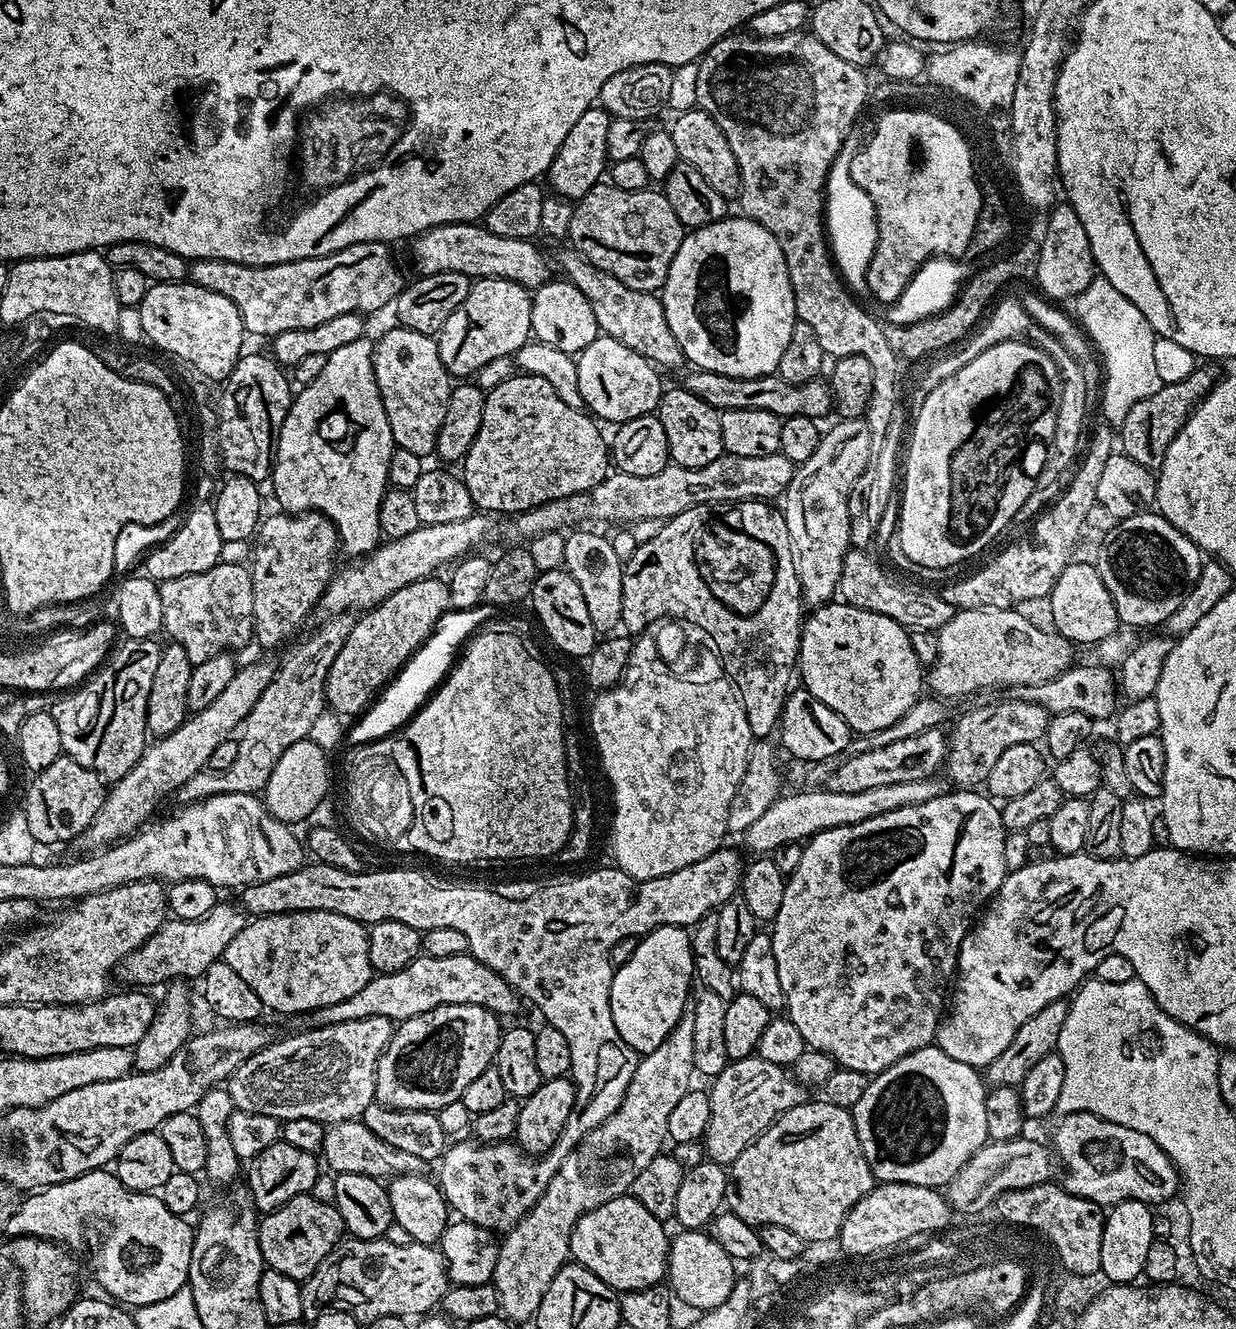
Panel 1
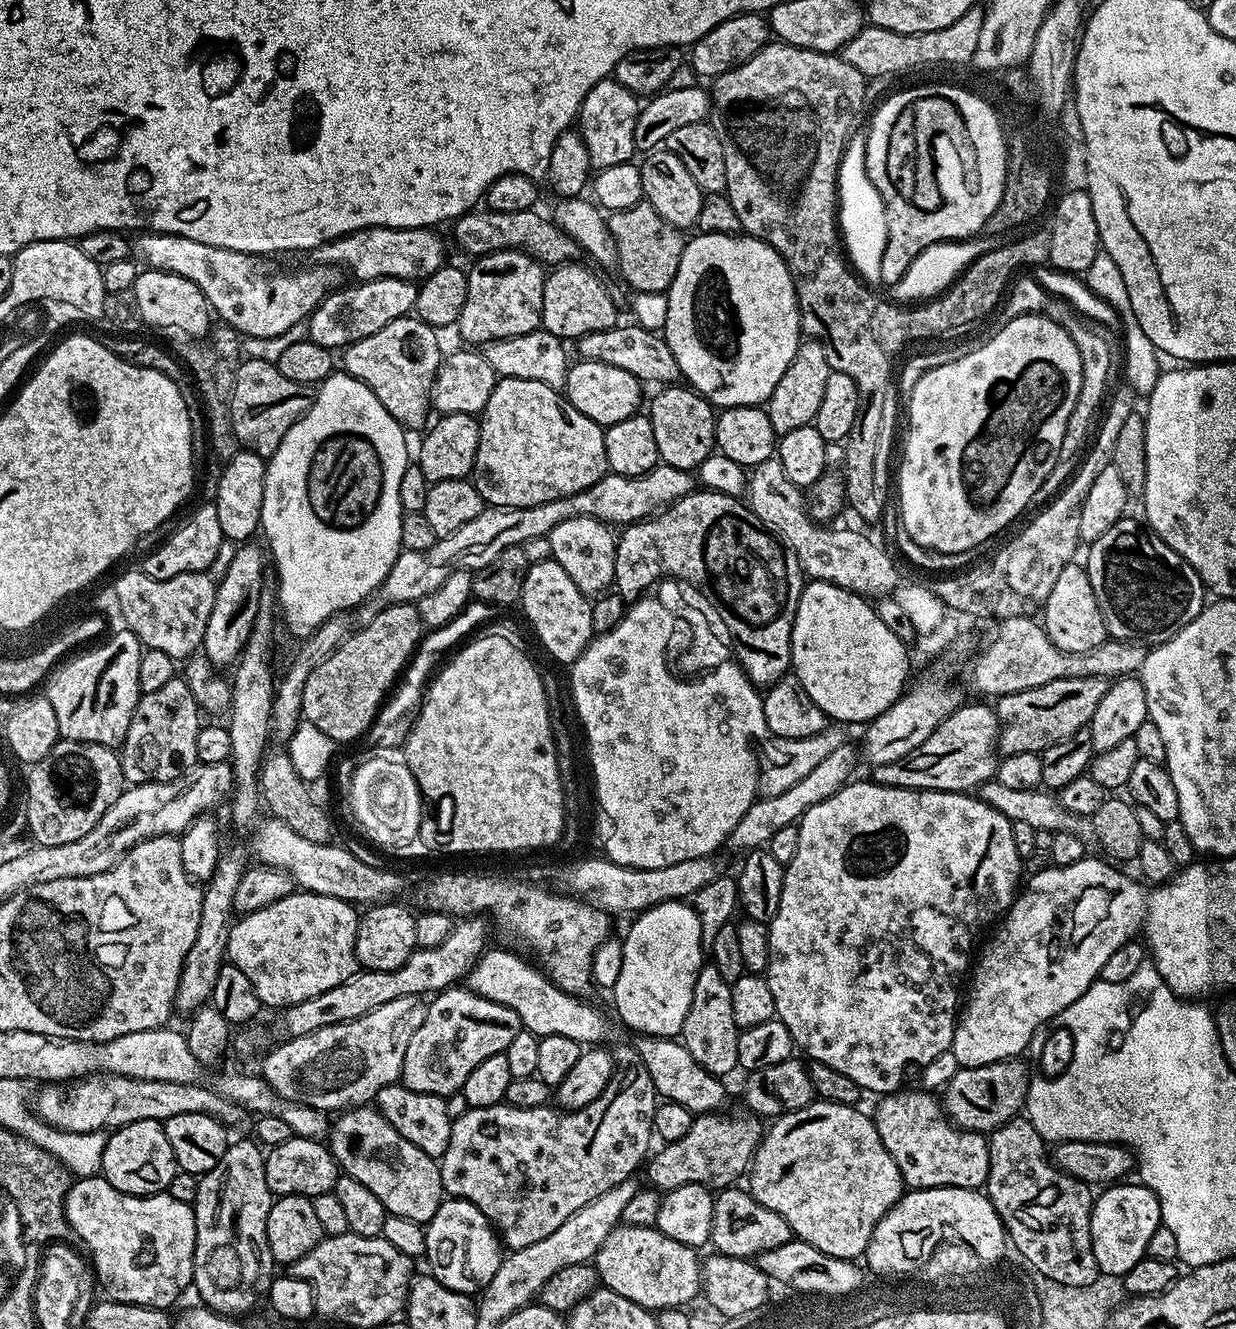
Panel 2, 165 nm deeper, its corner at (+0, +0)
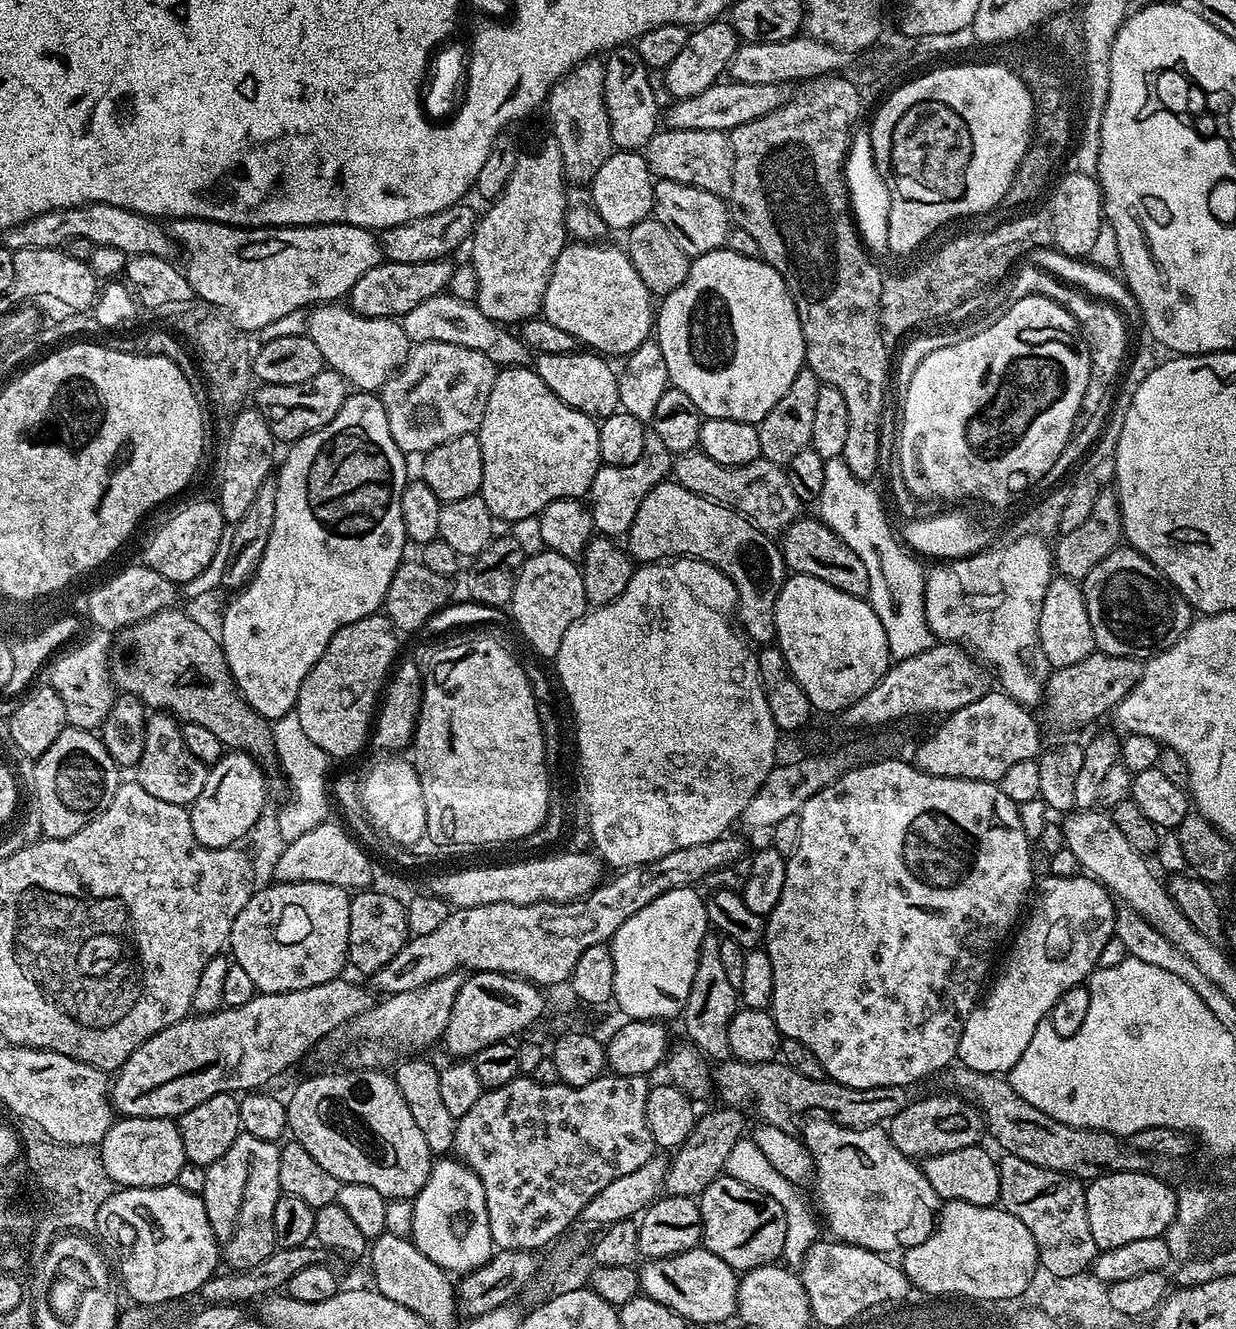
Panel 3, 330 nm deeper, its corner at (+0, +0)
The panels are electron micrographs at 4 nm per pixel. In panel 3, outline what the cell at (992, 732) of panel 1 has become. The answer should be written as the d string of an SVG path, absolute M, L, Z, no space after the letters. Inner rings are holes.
M1094 651L1074 666L1055 669L1044 684L1042 709L1044 716L1056 728L1084 728L1099 716L1111 713L1138 686L1145 661L1135 656L1115 656Z

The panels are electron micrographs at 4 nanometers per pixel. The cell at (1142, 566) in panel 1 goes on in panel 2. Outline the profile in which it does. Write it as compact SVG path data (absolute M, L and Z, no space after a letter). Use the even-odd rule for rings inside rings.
M1125 518L1110 526L1087 549L1086 567L1109 637L1155 646L1165 644L1198 618L1206 603L1206 589L1194 566L1137 520Z

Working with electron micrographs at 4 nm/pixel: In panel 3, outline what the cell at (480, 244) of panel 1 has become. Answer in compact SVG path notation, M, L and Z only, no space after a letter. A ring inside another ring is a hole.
M183 218L173 219L171 224L170 235L178 245L179 251L180 248L184 251L182 271L184 277L190 282L193 293L199 299L210 302L214 307L219 308L231 320L234 327L245 334L260 332L263 328L268 328L271 324L276 324L279 320L294 315L299 308L308 310L313 306L343 301L354 286L354 282L358 282L358 278L362 278L362 274L366 274L366 270L370 270L382 262L379 239L369 229L358 224L306 224L298 228L236 228L233 224L219 224L213 220L186 220Z

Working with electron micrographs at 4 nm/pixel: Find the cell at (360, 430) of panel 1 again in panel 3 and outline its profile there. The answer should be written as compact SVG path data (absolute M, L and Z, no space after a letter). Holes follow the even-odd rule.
M359 390L353 391L344 399L342 410L338 410L338 414L334 414L334 418L330 418L330 422L326 422L326 426L306 433L301 440L295 441L289 448L292 449L289 450L284 465L282 465L282 460L278 468L280 477L275 477L274 480L276 501L274 502L274 526L270 530L270 542L266 542L266 550L262 554L260 564L256 567L256 572L253 573L251 580L245 587L239 589L233 595L236 597L225 606L224 613L220 616L220 632L218 631L220 647L224 650L224 657L228 663L232 680L236 683L236 689L239 690L245 702L269 722L274 722L295 709L298 690L302 686L302 678L306 678L306 674L310 674L310 666L314 666L314 662L318 662L318 658L322 658L322 650L326 650L330 638L334 638L334 634L339 628L350 626L350 622L358 622L362 618L377 615L381 611L386 598L386 590L390 590L390 582L405 559L406 537L400 503L402 502L402 490L410 479L410 473L408 473L407 466L404 465L405 453L400 451L390 434L390 422L386 422L384 402L379 395Z

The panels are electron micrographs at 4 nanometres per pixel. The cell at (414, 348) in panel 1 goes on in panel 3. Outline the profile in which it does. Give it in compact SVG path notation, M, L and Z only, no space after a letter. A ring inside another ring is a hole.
M336 302L313 307L307 316L306 334L318 346L325 365L353 389L371 393L383 389L384 383L408 357L410 341L399 319L366 318Z

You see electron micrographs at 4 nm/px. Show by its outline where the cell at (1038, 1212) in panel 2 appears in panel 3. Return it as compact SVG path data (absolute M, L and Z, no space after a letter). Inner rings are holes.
M1001 1155L998 1160L1000 1169L1000 1199L999 1207L1004 1208L1014 1218L1018 1218L1030 1230L1040 1255L1039 1267L1050 1270L1055 1276L1083 1276L1093 1267L1093 1261L1098 1255L1094 1242L1094 1234L1090 1234L1090 1222L1086 1214L1085 1185L1075 1176L1067 1176L1042 1166L1034 1166L1017 1156Z

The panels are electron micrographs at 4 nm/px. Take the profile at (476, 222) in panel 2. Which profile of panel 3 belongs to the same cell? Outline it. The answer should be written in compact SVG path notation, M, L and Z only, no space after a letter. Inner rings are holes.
M468 202L453 204L446 210L414 218L393 228L387 227L379 233L380 251L385 261L394 264L413 264L414 262L434 262L451 257L455 248L465 247L466 241L476 231L478 212Z

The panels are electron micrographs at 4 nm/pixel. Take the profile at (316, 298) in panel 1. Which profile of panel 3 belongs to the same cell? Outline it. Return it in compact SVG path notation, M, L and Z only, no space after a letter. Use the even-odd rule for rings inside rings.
M83 203L73 208L52 208L37 216L16 224L13 228L3 229L3 247L12 253L18 250L46 250L60 248L70 238L90 238L94 246L114 246L130 256L154 254L165 258L174 252L174 241L167 231L159 228L157 221L151 216L144 216L141 212L130 212L126 208L119 208L113 204Z

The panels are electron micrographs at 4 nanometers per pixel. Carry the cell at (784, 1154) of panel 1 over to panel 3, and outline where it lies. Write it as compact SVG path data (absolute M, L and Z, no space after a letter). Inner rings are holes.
M812 1118L803 1125L802 1139L812 1156L815 1207L818 1212L820 1207L819 1215L828 1219L828 1228L832 1231L829 1233L840 1243L853 1244L871 1252L893 1254L918 1246L930 1238L942 1207L941 1198L934 1186L930 1186L923 1167L913 1157L902 1154L883 1127L847 1128L832 1120Z

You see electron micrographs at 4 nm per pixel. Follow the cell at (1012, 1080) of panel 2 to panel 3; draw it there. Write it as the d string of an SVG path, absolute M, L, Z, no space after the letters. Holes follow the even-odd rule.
M928 1096L925 1100L913 1099L894 1119L887 1121L888 1137L902 1150L902 1154L913 1158L927 1158L938 1154L950 1154L954 1150L974 1148L981 1143L980 1132L985 1131L980 1109L969 1104L963 1096Z

